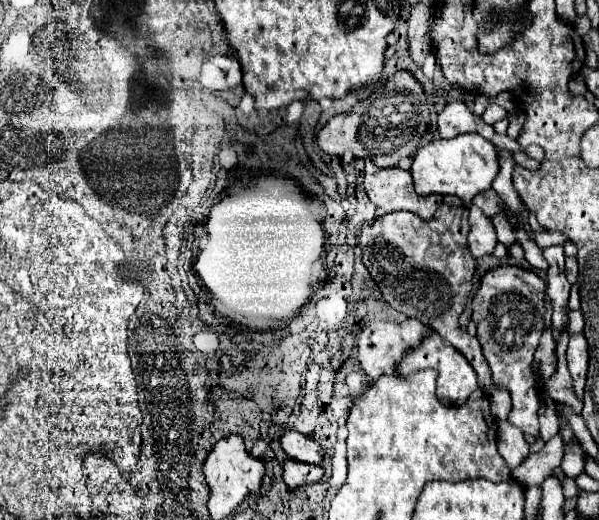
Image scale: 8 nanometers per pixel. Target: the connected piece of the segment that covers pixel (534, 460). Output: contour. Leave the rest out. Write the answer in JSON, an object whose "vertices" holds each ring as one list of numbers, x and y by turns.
{"vertices":[[555,435,545,443,545,447,539,453,529,453,525,461,511,471,511,475,523,487,541,485,543,479,547,479,547,475,551,475,551,471,561,465,561,459,563,441,559,439,559,435]]}

